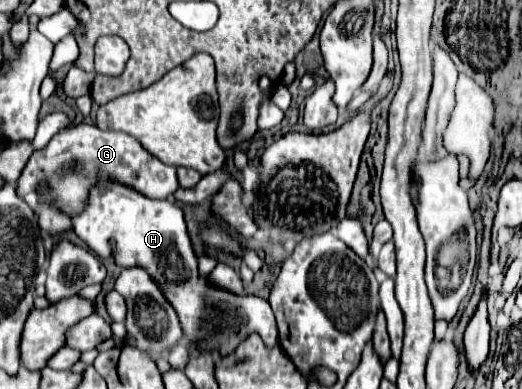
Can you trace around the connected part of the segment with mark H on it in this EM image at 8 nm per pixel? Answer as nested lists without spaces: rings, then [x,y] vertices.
[[[100,177],[90,187],[82,213],[74,213],[72,225],[76,235],[98,257],[114,257],[120,267],[142,267],[162,289],[166,299],[170,299],[188,341],[196,345],[198,351],[208,349],[228,355],[252,331],[260,333],[268,347],[278,343],[278,329],[268,301],[256,295],[238,297],[210,287],[208,279],[200,279],[198,259],[184,227],[182,209],[174,201],[150,199],[132,187]]]

